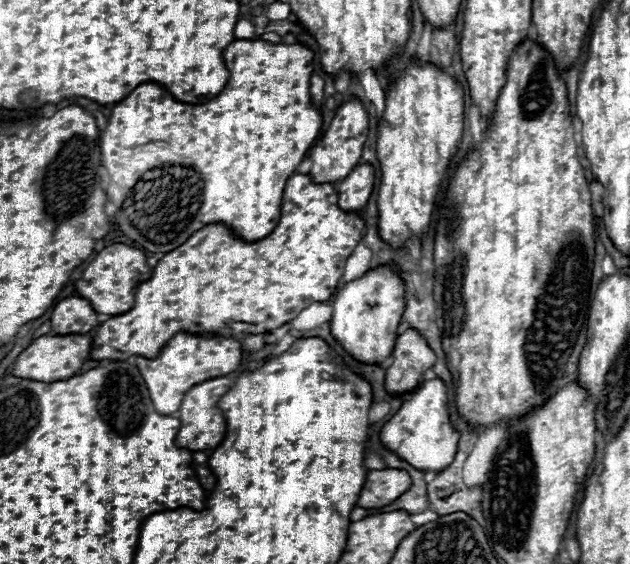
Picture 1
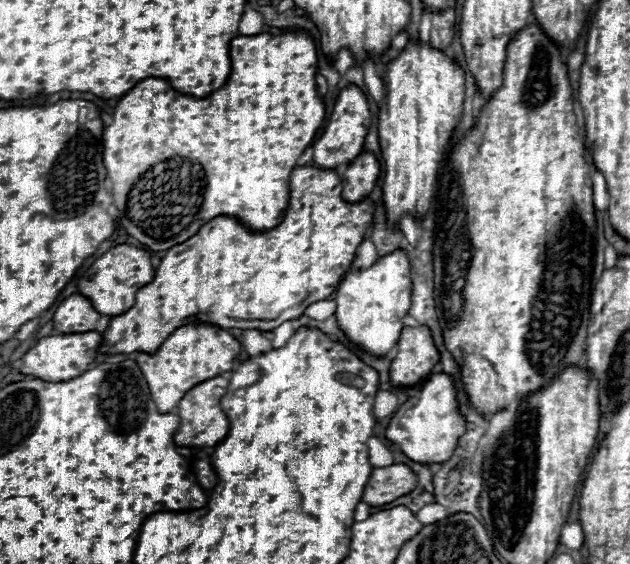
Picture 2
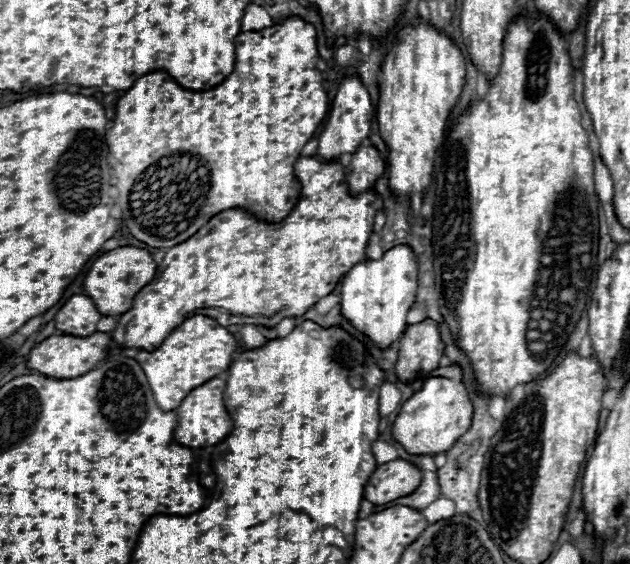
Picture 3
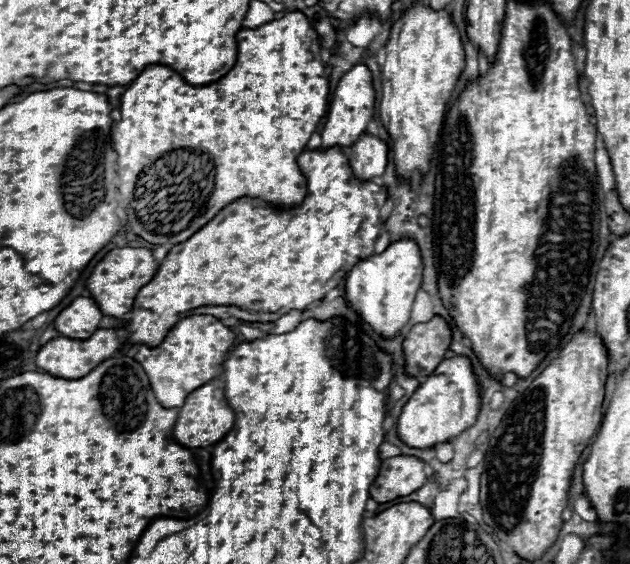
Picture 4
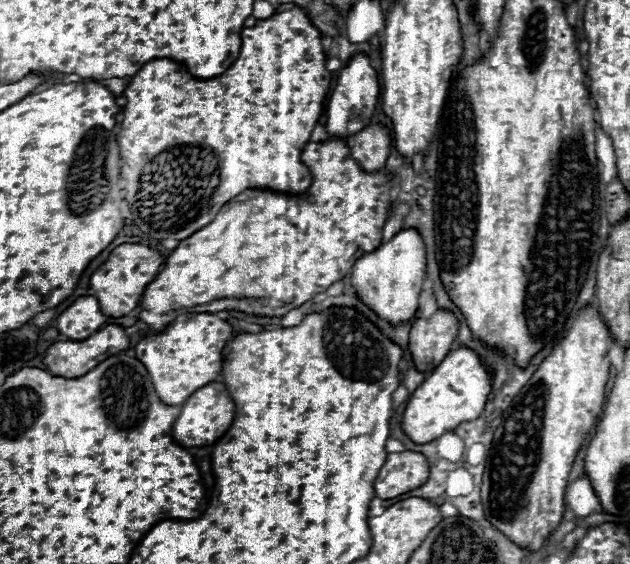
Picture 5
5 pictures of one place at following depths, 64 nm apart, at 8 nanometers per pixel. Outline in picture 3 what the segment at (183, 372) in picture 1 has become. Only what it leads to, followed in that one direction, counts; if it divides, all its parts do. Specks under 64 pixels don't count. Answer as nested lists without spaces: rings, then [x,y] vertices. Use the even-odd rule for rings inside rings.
[[[196,314],[184,320],[178,328],[174,328],[168,334],[168,338],[160,344],[160,348],[152,352],[138,350],[136,360],[138,364],[142,364],[142,370],[146,372],[148,384],[154,392],[158,406],[168,412],[168,410],[176,410],[196,386],[226,372],[230,360],[234,360],[236,350],[238,350],[238,342],[224,326],[220,326],[214,318]]]

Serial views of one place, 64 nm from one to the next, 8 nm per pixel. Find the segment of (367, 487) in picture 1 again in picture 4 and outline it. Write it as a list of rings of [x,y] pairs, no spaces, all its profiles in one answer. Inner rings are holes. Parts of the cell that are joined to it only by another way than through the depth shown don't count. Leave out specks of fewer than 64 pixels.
[[[394,456],[386,458],[380,472],[370,486],[370,496],[384,504],[398,496],[412,494],[422,484],[426,484],[426,464],[416,456]]]

